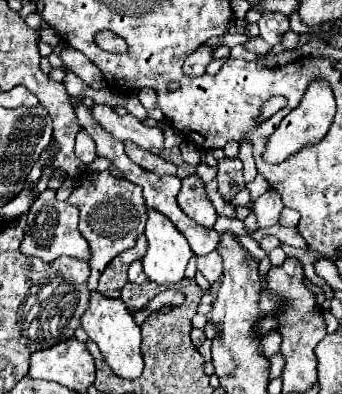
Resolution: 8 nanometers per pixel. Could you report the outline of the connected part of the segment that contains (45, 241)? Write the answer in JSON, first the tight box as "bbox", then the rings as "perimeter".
{"bbox":[20,189,92,263],"perimeter":[[[46,189],[32,203],[28,211],[26,235],[20,245],[20,251],[28,257],[40,257],[44,263],[52,263],[62,255],[88,261],[92,253],[88,249],[88,241],[84,241],[84,237],[78,231],[78,209],[66,201],[58,201],[54,195],[56,195],[54,189]]]}

